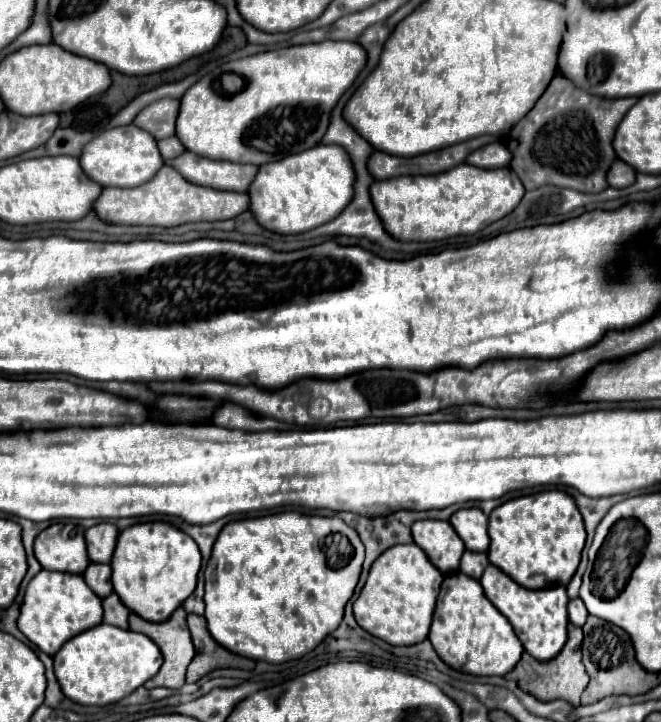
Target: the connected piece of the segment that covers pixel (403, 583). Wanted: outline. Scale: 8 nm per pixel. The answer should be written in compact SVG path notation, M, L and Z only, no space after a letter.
M399 544L383 552L371 566L369 578L353 602L353 614L357 624L393 646L411 646L427 638L435 600L443 574L427 560L425 552L417 544Z

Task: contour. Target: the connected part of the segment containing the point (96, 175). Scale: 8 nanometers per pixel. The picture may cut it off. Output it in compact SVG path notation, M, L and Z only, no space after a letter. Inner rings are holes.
M135 124L101 132L95 140L91 140L83 148L79 162L91 180L99 182L101 186L121 186L121 188L135 188L139 184L145 184L165 164L157 148L157 140Z

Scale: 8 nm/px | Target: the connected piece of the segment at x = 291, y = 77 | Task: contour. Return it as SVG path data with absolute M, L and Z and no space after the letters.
M323 40L225 62L181 98L177 138L195 154L243 164L267 164L313 148L327 132L331 108L367 64L359 42Z

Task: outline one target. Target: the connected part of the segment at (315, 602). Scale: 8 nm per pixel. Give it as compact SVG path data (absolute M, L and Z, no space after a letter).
M281 512L261 518L229 522L205 568L205 620L211 636L223 648L265 662L287 662L301 658L321 644L343 620L343 608L355 592L361 564L365 558L359 534L341 518L305 516L299 512Z

